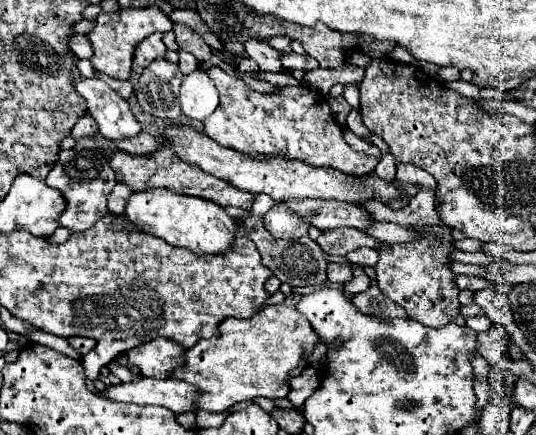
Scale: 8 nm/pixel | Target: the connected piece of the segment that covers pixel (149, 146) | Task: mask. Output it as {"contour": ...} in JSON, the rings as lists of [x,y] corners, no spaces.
{"contour":[[[141,131],[141,133],[139,133],[137,137],[133,137],[133,139],[119,141],[117,147],[119,147],[121,151],[131,153],[131,155],[149,155],[149,153],[153,153],[153,151],[159,149],[159,143],[157,143],[157,139],[155,139],[153,135]]]}

